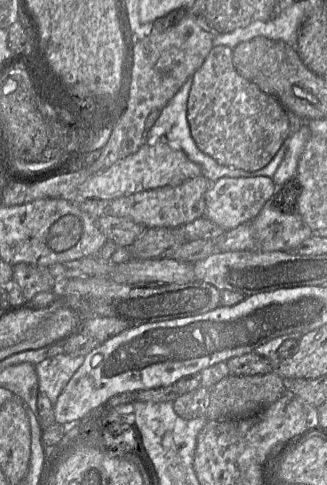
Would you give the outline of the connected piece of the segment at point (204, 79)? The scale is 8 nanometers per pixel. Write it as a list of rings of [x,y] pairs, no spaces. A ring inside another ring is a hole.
[[[214,46],[192,76],[187,119],[192,138],[203,153],[220,165],[248,172],[264,168],[290,136],[286,109],[237,73],[232,49],[227,46]]]

